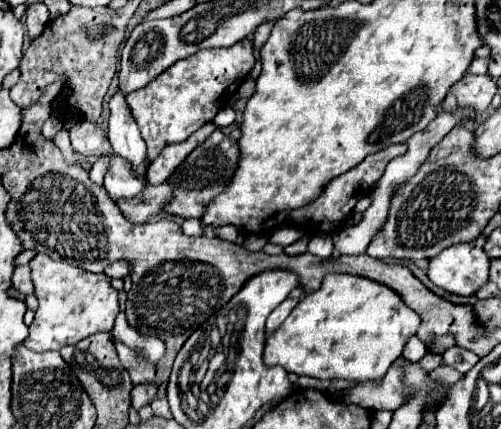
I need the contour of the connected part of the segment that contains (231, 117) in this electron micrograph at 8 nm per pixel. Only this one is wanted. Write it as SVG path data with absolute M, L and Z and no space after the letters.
M225 106L225 108L221 108L221 112L211 120L217 128L227 128L227 126L231 126L233 122L235 122L235 112L233 112L233 108L231 106Z

